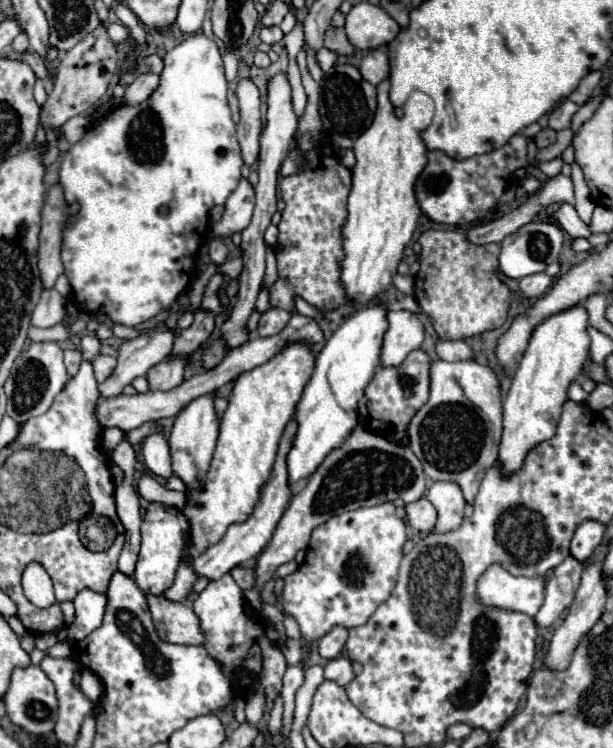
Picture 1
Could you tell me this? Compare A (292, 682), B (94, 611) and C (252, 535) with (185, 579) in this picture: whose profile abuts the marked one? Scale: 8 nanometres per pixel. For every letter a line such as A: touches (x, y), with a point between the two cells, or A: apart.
A: apart
B: apart
C: touches (193, 568)

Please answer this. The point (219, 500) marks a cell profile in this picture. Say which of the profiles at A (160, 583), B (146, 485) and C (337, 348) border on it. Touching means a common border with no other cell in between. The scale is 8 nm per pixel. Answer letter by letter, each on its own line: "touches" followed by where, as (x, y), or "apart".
A: touches (189, 525)
B: touches (184, 503)
C: touches (304, 387)

